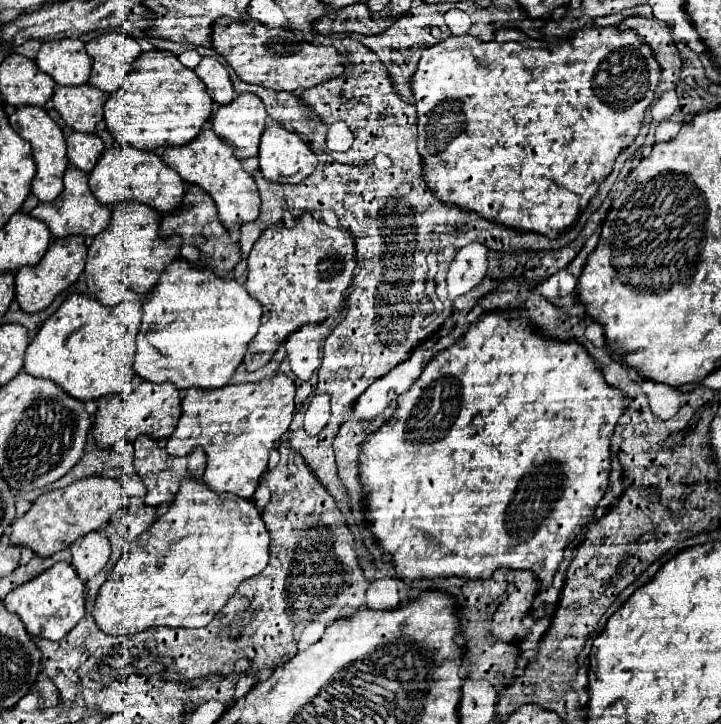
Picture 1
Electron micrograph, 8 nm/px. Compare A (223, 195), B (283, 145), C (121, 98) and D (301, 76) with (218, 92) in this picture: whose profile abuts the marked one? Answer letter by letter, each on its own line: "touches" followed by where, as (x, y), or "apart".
A: apart
B: apart
C: touches (204, 84)
D: touches (223, 63)

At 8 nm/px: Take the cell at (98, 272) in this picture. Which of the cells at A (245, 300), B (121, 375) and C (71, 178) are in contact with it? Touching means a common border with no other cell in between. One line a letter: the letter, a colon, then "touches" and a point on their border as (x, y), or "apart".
A: touches (161, 274)
B: touches (114, 305)
C: touches (107, 224)

